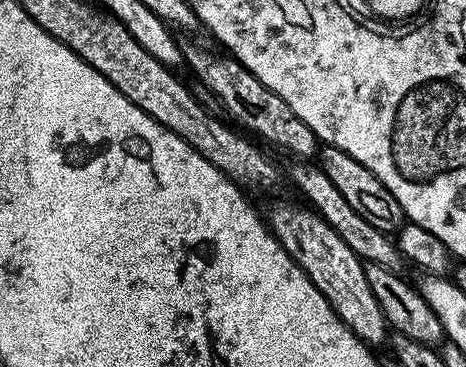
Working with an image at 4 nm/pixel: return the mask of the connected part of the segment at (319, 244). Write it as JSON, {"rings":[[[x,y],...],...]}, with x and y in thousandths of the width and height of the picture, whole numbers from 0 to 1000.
{"rings":[[[637,553],[590,556],[573,583],[577,627],[629,703],[633,722],[659,744],[676,787],[693,798],[736,886],[745,886],[745,896],[753,896],[753,907],[762,907],[762,918],[777,924],[794,948],[809,951],[826,910],[830,924],[839,894],[826,875],[822,842],[813,842],[813,820],[805,820],[805,798],[796,798],[796,777],[788,777],[783,717],[678,575]]]}

